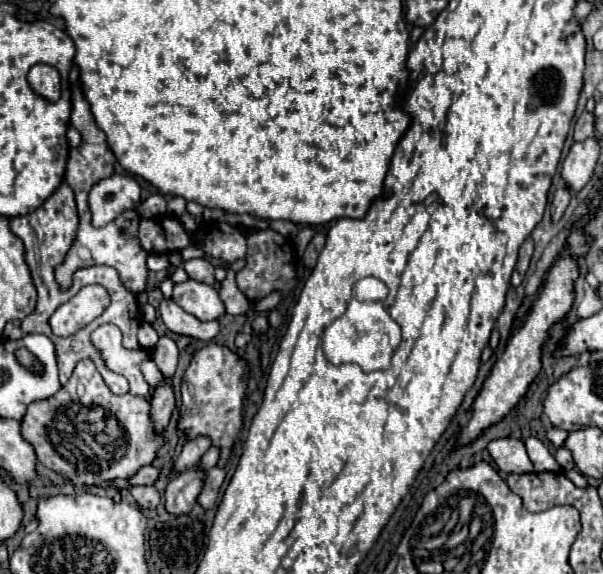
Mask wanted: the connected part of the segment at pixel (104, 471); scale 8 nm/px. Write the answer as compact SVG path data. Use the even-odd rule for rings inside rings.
M82 359L70 381L60 387L60 391L48 399L30 403L24 419L22 419L22 437L34 447L36 459L48 469L56 471L64 479L74 485L96 485L100 481L116 479L116 477L132 477L140 471L140 467L150 465L158 457L158 449L166 441L166 431L156 431L152 427L152 411L150 401L136 395L114 395L106 387L102 375L96 371L90 359Z

